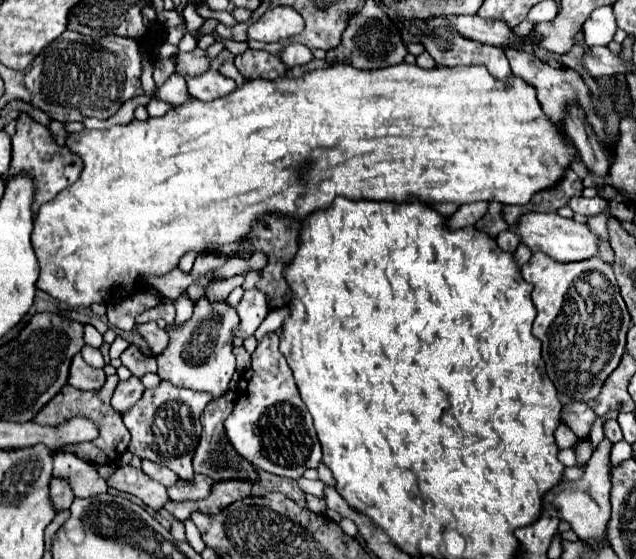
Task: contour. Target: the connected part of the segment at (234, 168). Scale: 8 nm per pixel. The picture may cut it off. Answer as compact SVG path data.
M405 62L381 70L357 70L349 64L333 64L329 68L303 74L301 78L279 78L273 82L257 78L245 82L245 86L237 88L233 94L217 98L213 102L201 102L193 98L183 106L171 108L161 118L149 118L145 122L131 120L129 124L117 124L109 130L83 130L79 134L69 134L67 142L73 148L73 152L77 152L83 158L85 168L75 184L71 184L39 208L31 242L41 268L37 288L51 294L59 302L65 302L71 308L91 306L95 302L103 304L107 300L117 302L131 297L135 292L131 289L136 286L139 278L161 278L169 274L173 268L177 268L181 256L187 252L203 254L209 252L209 246L239 242L243 236L249 236L249 228L253 228L253 224L269 212L281 212L283 216L303 220L317 210L329 208L337 196L349 198L353 202L409 202L415 198L421 202L431 200L455 204L487 200L495 200L501 204L527 204L535 192L557 184L569 162L577 156L575 148L559 136L559 128L543 114L535 98L535 88L523 82L521 78L511 76L509 80L497 80L485 70L485 66L453 66L425 70Z

